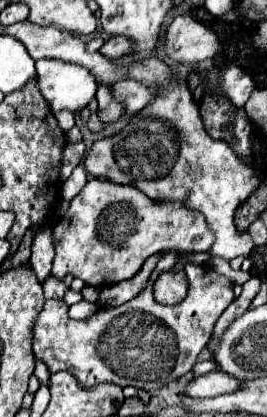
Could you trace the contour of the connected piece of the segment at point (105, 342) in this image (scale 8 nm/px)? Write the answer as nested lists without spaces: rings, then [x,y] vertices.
[[[167,251],[161,257],[161,261],[157,263],[157,267],[153,269],[147,287],[135,299],[131,299],[119,307],[99,307],[97,313],[85,321],[69,319],[65,301],[61,301],[61,299],[45,301],[41,313],[37,315],[37,321],[33,325],[35,357],[43,359],[43,363],[47,365],[47,369],[51,373],[69,371],[83,389],[87,389],[87,387],[91,389],[93,385],[99,385],[99,383],[115,383],[121,387],[131,385],[131,387],[137,387],[143,391],[153,391],[153,389],[161,389],[169,381],[179,379],[181,375],[189,373],[193,369],[193,365],[197,363],[197,355],[209,343],[215,321],[227,309],[227,305],[233,301],[233,285],[227,277],[219,275],[211,267],[187,263],[185,265],[185,275],[189,281],[187,297],[177,305],[161,305],[153,297],[153,283],[157,281],[157,277],[161,273],[171,271],[173,265],[175,265],[175,255],[173,255],[173,251]]]

